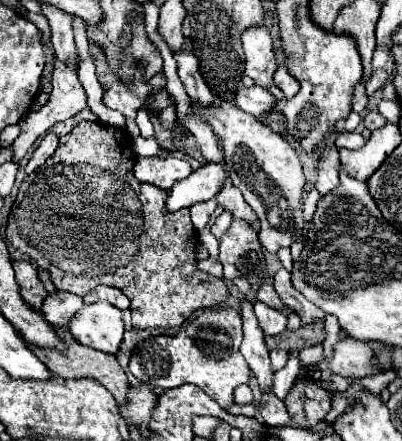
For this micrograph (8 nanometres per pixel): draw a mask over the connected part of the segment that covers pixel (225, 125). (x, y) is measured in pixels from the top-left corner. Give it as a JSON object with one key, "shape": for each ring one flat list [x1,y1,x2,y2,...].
{"shape":[[221,102,219,106,215,104,211,110,199,110,193,104,193,110,211,124,215,136,221,140,227,174,261,222,259,242,263,248,277,254,281,248,289,248,291,242,299,240,301,236,303,242,307,242,307,234,303,234,303,194,307,180,299,154,291,148,287,138,229,102]]}

